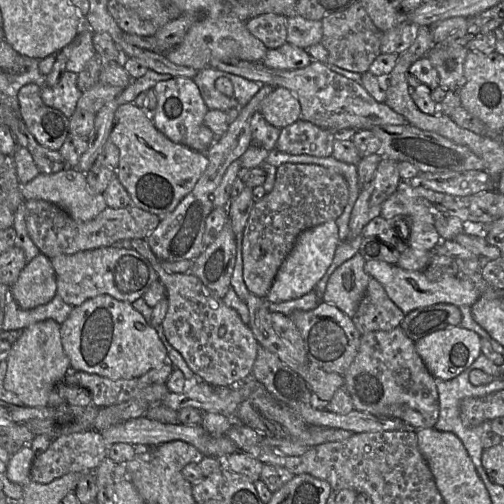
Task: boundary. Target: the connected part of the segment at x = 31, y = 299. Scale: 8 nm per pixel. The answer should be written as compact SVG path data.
M40 253L21 271L9 293L23 310L47 304L56 295L56 274L50 258Z

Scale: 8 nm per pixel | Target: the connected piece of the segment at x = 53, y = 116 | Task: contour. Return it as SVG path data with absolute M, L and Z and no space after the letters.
M33 83L18 92L20 117L41 146L59 151L69 134L69 119L59 110L44 104L41 88Z

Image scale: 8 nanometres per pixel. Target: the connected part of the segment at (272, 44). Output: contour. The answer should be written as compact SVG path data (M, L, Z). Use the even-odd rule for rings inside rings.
M262 14L246 21L246 27L268 49L276 49L287 42L286 20L283 15Z

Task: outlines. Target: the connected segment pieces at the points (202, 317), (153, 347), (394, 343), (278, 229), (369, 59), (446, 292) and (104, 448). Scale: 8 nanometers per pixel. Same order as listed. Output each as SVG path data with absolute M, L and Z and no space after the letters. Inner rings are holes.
M131 239L130 241L124 241L123 244L114 244L112 246L131 247L145 257L156 271L159 280L166 288L166 296L169 302L167 314L162 322L163 332L169 343L181 353L198 379L213 386L231 386L252 377L259 343L250 327L242 322L236 310L226 306L223 299L215 295L195 275L191 273L166 273L162 269L158 258L150 249L146 239Z
M102 294L88 299L71 311L61 324L61 342L70 360L71 371L83 371L111 380L139 378L151 369L161 367L168 360L167 350L156 328L150 325L131 303Z
M396 327L391 331L375 331L361 336L358 353L344 375L344 387L350 395L356 411L366 412L378 418L401 419L408 427L411 427L413 430L419 430L433 428L439 418L439 397L434 379L421 357L417 354L415 342L406 336L401 327Z
M285 163L278 166L273 189L254 204L244 229L243 277L249 292L265 299L279 267L292 250L299 234L327 221L335 221L344 211L348 199L349 188L346 179L333 170L315 164Z
M355 2L344 11L321 19L323 35L320 44L328 51L328 64L360 74L369 70L381 54L381 31L374 25L360 2Z
M377 260L366 261L364 271L383 286L388 297L401 309L404 315L415 309L436 304L471 307L480 296L479 290L470 280L462 278L463 274L460 271L457 276L442 275L439 279L431 281L426 277L423 271L405 270L396 264L389 264Z
M97 430L62 435L53 439L46 451L35 456L30 470L30 478L40 484L48 484L68 473L93 472L108 456L108 447L101 432Z

